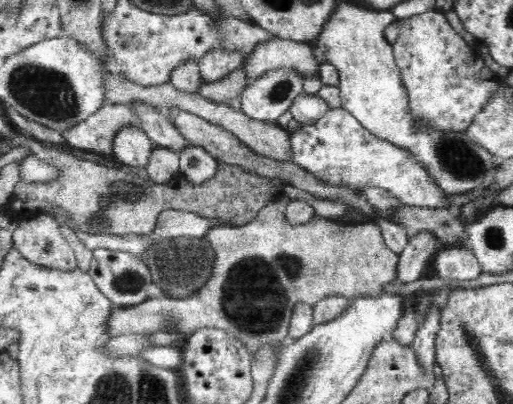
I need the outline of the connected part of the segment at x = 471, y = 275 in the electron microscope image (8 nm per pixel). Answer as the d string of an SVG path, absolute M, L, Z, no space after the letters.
M441 247L434 257L435 275L448 279L476 279L483 269L468 248Z

